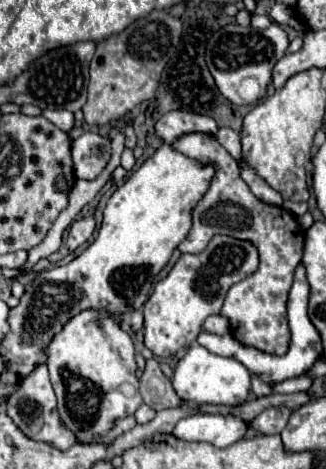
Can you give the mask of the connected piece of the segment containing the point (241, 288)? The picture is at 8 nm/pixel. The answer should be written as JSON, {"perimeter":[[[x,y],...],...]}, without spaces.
{"perimeter":[[[185,133],[171,147],[183,153],[189,159],[197,159],[201,165],[211,163],[215,167],[215,177],[203,199],[195,205],[191,217],[193,225],[189,235],[179,245],[181,253],[201,253],[209,239],[215,235],[233,235],[239,239],[249,239],[259,249],[259,269],[233,285],[227,293],[221,315],[229,319],[231,333],[247,347],[255,347],[263,353],[283,355],[289,349],[289,325],[285,319],[287,313],[287,295],[293,285],[293,273],[303,257],[305,231],[297,219],[281,207],[267,205],[259,201],[239,175],[237,161],[219,145],[219,141],[207,133]]]}

